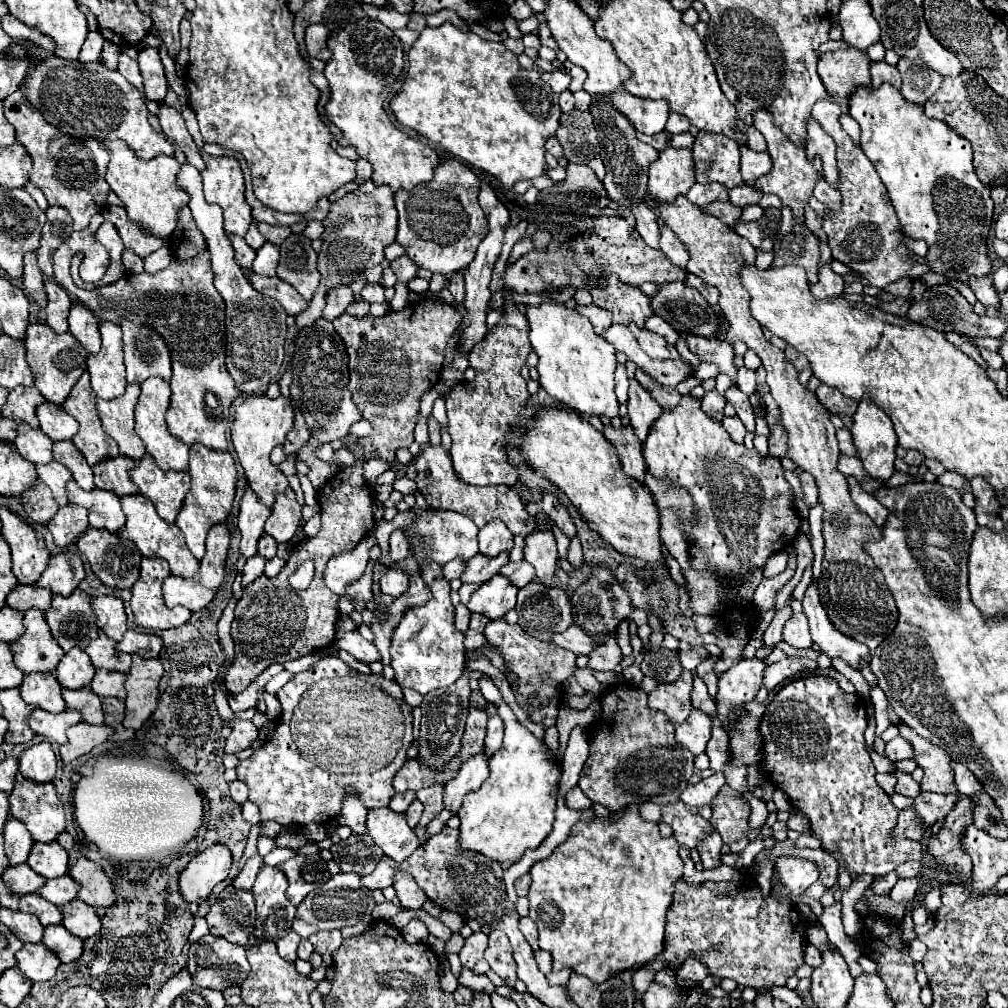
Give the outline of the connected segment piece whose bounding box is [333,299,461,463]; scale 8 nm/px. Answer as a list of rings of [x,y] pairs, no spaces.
[[[417,299],[401,311],[387,311],[383,317],[365,315],[357,319],[343,313],[333,321],[349,355],[349,391],[363,419],[373,425],[367,437],[347,435],[343,439],[351,453],[365,461],[381,459],[393,463],[397,449],[407,449],[413,443],[419,401],[439,381],[447,341],[459,323],[461,315],[451,305],[441,303],[441,299]]]

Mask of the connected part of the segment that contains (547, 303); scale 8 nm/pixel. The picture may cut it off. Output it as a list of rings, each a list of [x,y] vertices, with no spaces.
[[[545,299],[539,307],[527,307],[527,321],[531,325],[531,347],[539,355],[539,385],[581,417],[619,417],[619,403],[613,393],[613,373],[617,367],[615,349],[593,331],[589,319],[559,301]]]

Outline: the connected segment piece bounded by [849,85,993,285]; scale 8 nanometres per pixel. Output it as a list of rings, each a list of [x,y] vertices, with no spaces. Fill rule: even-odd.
[[[891,85],[869,93],[861,89],[861,93],[853,93],[849,105],[849,115],[861,127],[861,149],[887,187],[901,231],[909,239],[923,239],[929,245],[925,255],[929,271],[963,285],[969,285],[971,277],[991,275],[993,263],[987,247],[993,199],[991,189],[975,175],[971,145],[943,121],[929,119],[921,105],[905,101]]]

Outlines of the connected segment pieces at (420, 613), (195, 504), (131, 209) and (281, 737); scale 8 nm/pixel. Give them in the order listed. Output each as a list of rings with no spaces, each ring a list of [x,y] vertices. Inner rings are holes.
[[[437,563],[425,565],[423,581],[431,587],[433,599],[417,609],[409,609],[401,623],[397,625],[391,641],[391,667],[395,671],[395,681],[401,687],[409,687],[427,695],[433,689],[449,687],[463,673],[465,647],[463,633],[455,629],[455,605],[449,599],[449,583],[441,577],[441,567]]]
[[[193,443],[189,449],[189,475],[191,489],[183,501],[183,507],[177,515],[177,525],[185,533],[185,541],[189,551],[201,559],[205,555],[205,537],[213,523],[223,523],[231,511],[235,497],[235,481],[237,469],[229,451],[213,451],[201,443]]]
[[[103,141],[103,145],[111,151],[105,181],[109,183],[111,191],[125,203],[129,219],[141,223],[147,233],[167,239],[177,227],[179,211],[189,203],[187,191],[177,185],[177,173],[181,167],[177,159],[159,155],[143,161],[125,141]]]
[[[325,655],[309,671],[297,673],[291,681],[287,681],[277,691],[277,699],[281,701],[281,717],[275,723],[273,737],[267,739],[259,749],[255,749],[255,753],[247,761],[241,761],[239,767],[237,767],[237,779],[241,779],[243,783],[247,783],[247,787],[249,787],[249,801],[253,801],[259,807],[261,821],[277,821],[281,827],[287,827],[287,825],[301,825],[301,827],[305,827],[309,823],[325,825],[331,819],[335,819],[337,813],[341,811],[341,803],[345,799],[345,793],[347,793],[345,789],[347,787],[355,789],[357,797],[363,801],[363,805],[367,809],[377,809],[377,807],[387,807],[389,805],[389,799],[395,793],[395,789],[393,789],[391,783],[393,783],[395,773],[405,763],[405,753],[411,747],[411,733],[413,733],[413,725],[411,725],[411,721],[413,721],[411,711],[413,709],[409,707],[409,733],[407,733],[407,723],[405,723],[405,715],[403,715],[403,691],[401,691],[401,687],[395,681],[389,681],[383,675],[377,675],[377,673],[363,675],[363,673],[351,669],[349,665],[345,665],[337,655]]]

